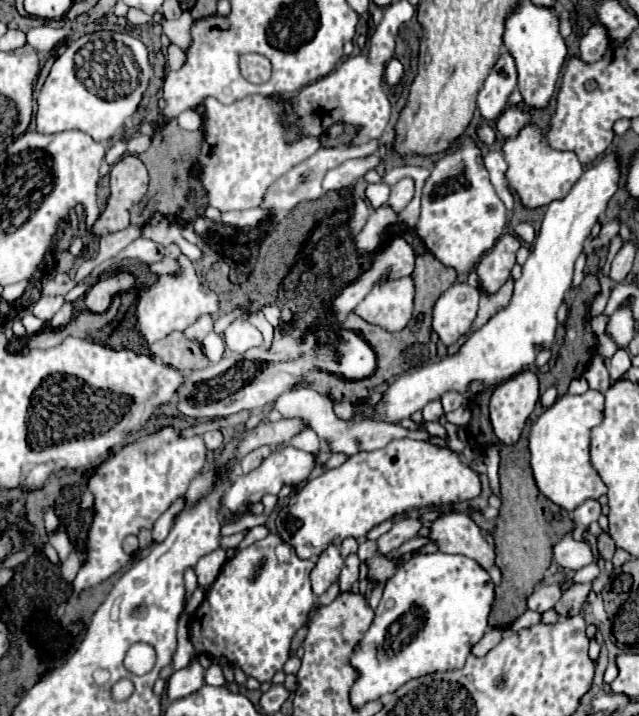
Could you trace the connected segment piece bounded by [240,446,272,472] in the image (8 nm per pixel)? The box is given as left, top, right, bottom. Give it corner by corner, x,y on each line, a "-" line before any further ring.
260,446
260,448
252,450
250,454
246,454
246,456
242,458
242,462
240,462
242,472
248,472
248,470
254,470
256,466
260,466
260,462
262,462
264,458
268,458
270,452
272,452
272,450
270,450
268,446

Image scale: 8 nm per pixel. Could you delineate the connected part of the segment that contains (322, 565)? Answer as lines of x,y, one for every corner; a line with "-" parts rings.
328,546
320,554
320,558
318,558
318,562
316,562
316,566
314,566
312,574
310,574
312,592
316,596
324,594
338,580
342,566
344,566
344,558
340,556
340,550
336,546

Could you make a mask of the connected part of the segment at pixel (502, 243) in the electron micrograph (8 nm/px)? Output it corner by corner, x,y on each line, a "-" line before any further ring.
504,234
496,246
484,254
480,264
476,266
480,284
486,292
496,292
506,284
512,266
516,264
516,252
520,248
520,240
512,234

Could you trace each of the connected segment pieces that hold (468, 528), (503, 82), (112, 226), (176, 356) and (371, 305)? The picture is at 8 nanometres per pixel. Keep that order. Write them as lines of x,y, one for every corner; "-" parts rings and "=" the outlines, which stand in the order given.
452,512
440,516
432,524
430,538
436,542
440,552
468,556
476,560
484,570
490,570
494,566
494,548
482,538
482,530
474,524
472,518
468,518
468,514
=
508,50
500,52
496,66
478,94
478,110
486,120
494,120
508,106
508,96
516,88
516,66
=
126,154
110,170
108,206
98,218
94,232
110,234
128,228
130,208
136,206
148,192
148,170
138,156
=
172,332
168,338
162,338
154,344
150,344
150,354
154,358
160,358
162,362
170,364
172,368
186,370
186,372
208,366
208,360
206,360
200,344
186,340
182,332
=
406,276
376,286
354,308
354,312
370,324
396,332
402,330
412,318
412,298
414,298
412,278

